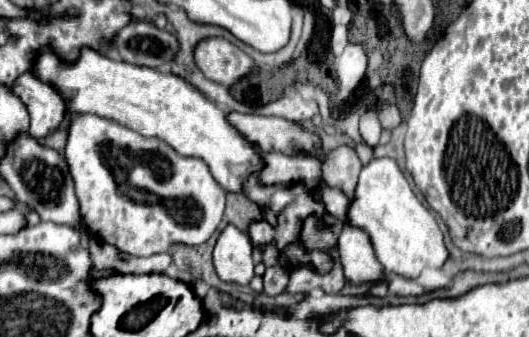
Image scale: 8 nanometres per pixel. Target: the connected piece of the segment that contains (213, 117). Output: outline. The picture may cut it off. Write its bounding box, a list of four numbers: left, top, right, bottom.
[32,48,264,194]

